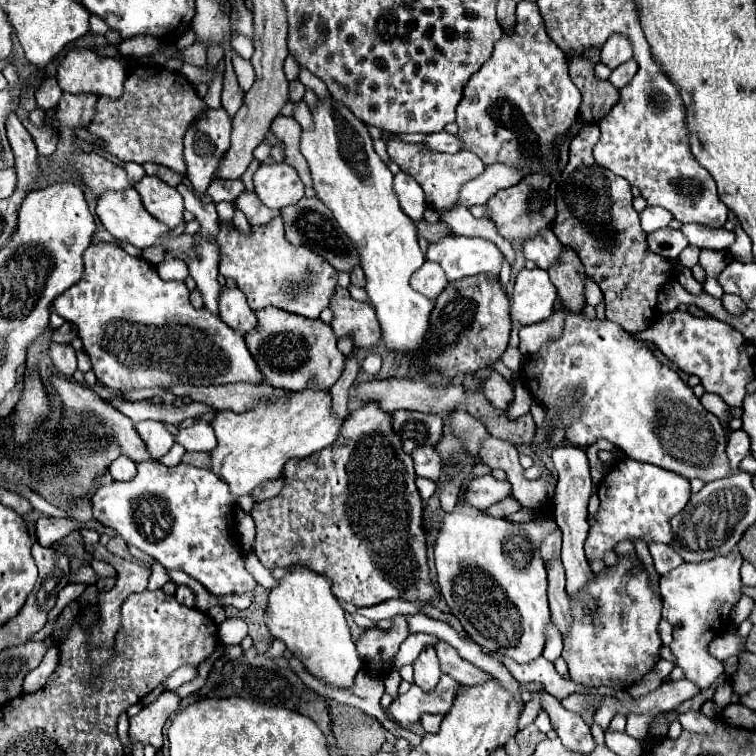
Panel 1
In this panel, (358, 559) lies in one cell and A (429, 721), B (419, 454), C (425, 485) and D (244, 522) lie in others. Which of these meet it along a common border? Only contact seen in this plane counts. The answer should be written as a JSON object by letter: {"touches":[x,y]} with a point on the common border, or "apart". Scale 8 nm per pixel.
{"A":"apart","B":{"touches":[413,465]},"C":{"touches":[418,490]},"D":{"touches":[255,531]}}

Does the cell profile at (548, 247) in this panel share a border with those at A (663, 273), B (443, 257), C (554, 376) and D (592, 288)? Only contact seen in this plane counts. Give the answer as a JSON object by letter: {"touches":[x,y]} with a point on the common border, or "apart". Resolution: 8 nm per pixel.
{"A":{"touches":[555,235]},"B":"apart","C":"apart","D":"apart"}

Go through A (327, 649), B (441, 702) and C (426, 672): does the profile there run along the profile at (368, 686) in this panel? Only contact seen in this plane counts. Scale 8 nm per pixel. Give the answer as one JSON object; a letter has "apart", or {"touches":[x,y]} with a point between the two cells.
{"A":{"touches":[320,678]},"B":{"touches":[393,721]},"C":"apart"}

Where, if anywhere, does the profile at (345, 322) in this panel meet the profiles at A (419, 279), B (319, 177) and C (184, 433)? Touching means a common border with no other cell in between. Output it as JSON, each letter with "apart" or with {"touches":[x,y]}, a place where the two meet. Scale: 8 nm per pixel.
{"A":"apart","B":{"touches":[377,321]},"C":"apart"}

